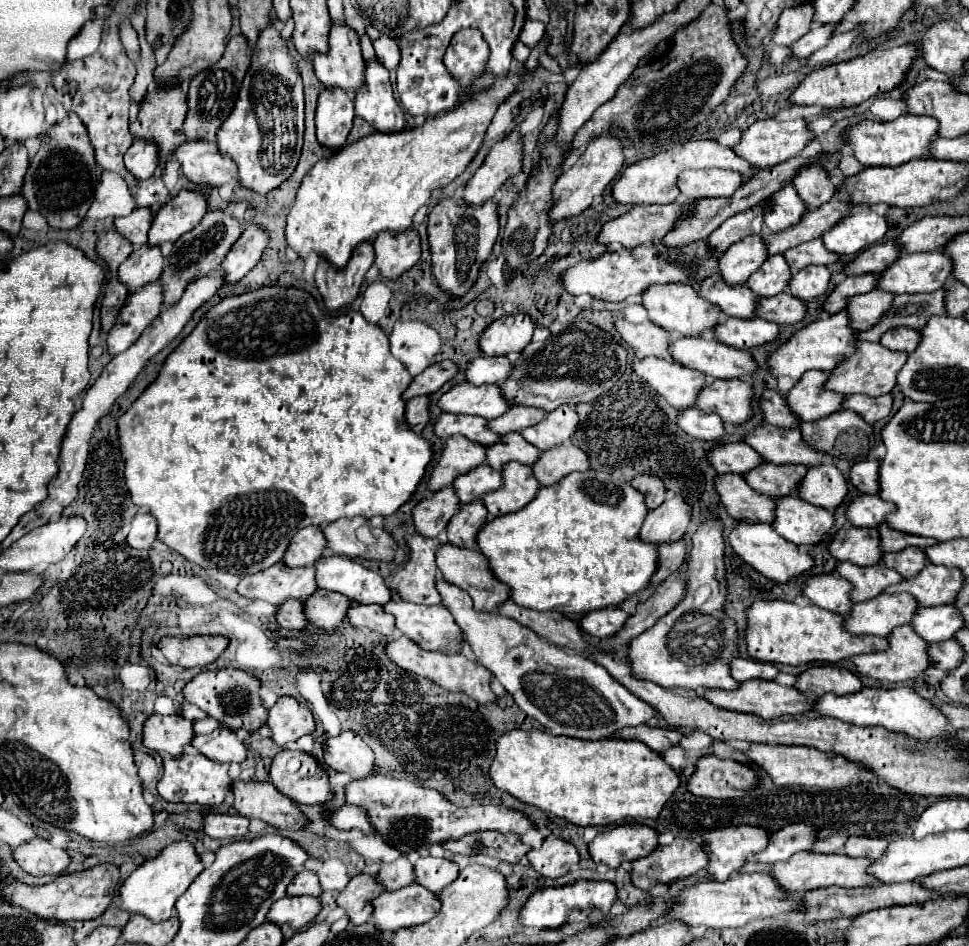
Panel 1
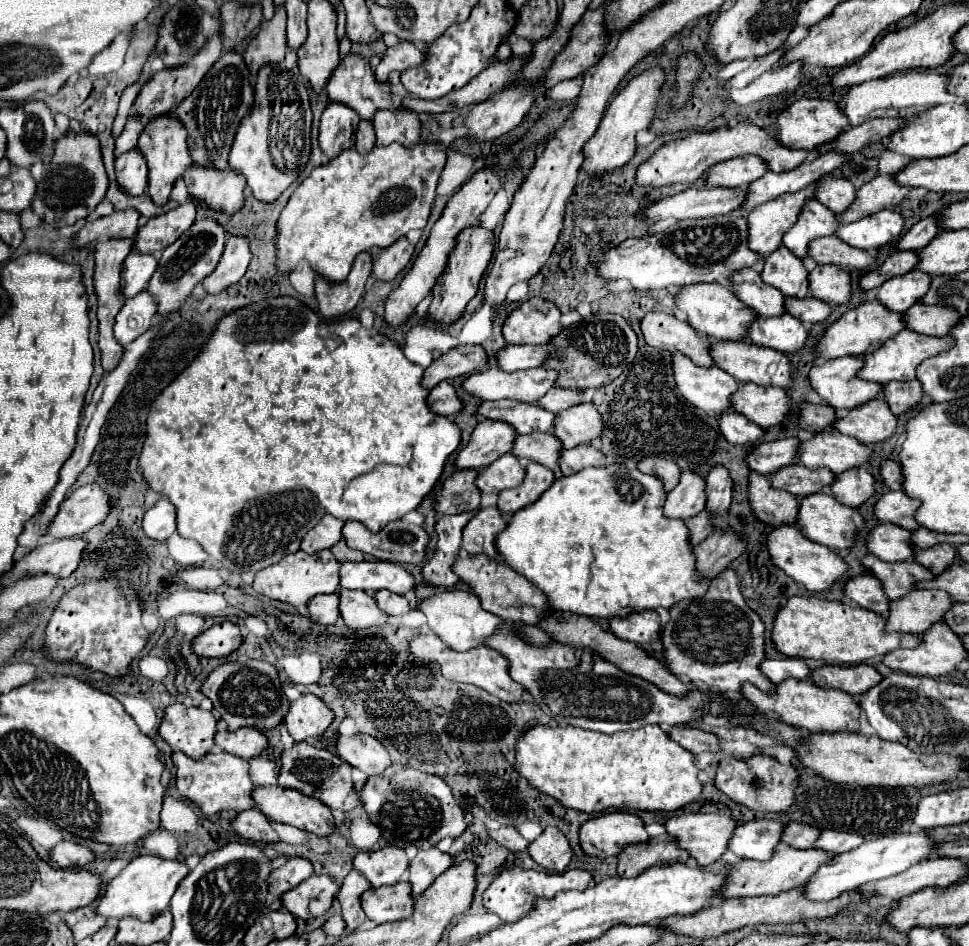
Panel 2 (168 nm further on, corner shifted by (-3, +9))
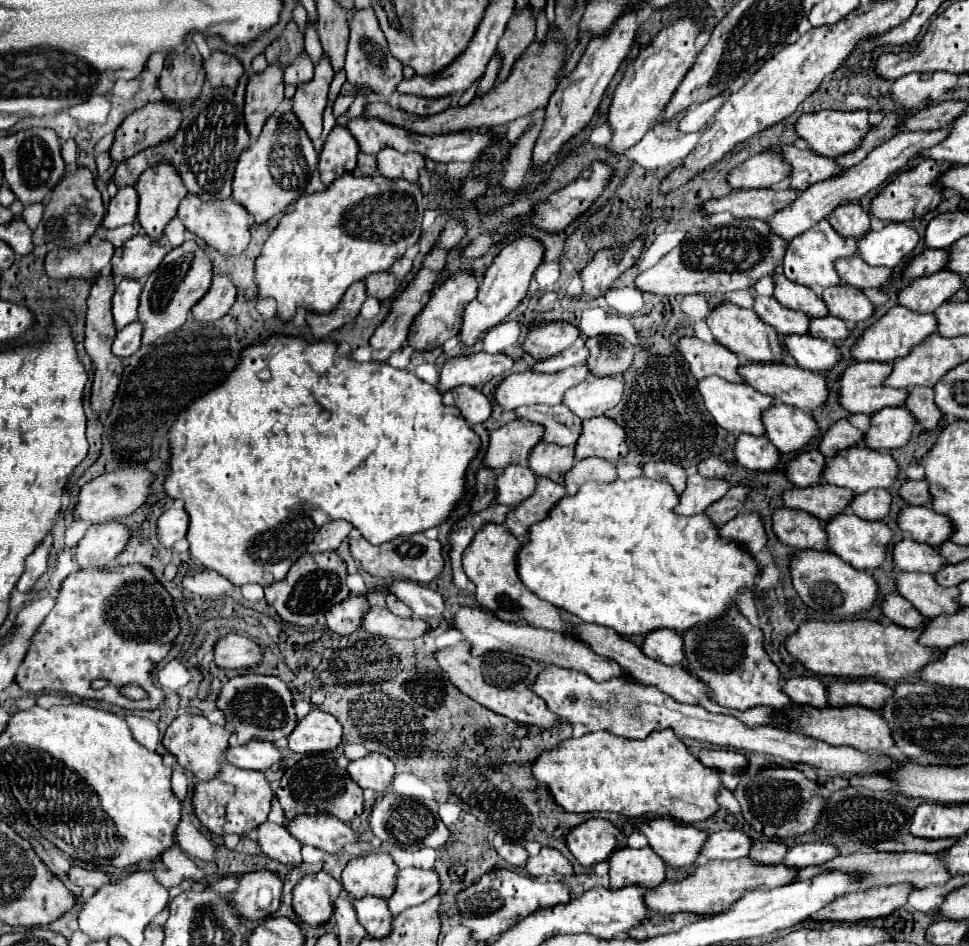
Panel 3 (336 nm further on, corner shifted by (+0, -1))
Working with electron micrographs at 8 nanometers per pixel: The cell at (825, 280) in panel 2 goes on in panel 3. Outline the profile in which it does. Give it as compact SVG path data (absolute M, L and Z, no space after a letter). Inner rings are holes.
M849 284L825 288L821 298L827 306L827 312L835 318L859 322L867 320L873 314L873 304L865 298L865 294L859 288Z

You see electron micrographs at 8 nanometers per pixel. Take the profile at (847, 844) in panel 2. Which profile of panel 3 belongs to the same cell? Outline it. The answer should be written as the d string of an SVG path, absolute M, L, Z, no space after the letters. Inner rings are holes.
M807 842L807 844L797 844L789 848L789 854L785 856L787 866L823 866L825 862L833 860L839 856L837 846L827 844L827 842Z

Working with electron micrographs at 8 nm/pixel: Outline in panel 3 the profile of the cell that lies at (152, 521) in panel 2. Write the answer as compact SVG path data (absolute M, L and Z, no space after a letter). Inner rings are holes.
M171 506L157 520L157 540L165 548L171 548L177 540L185 538L187 522L189 522L189 516L185 514L185 510L177 508L177 506Z

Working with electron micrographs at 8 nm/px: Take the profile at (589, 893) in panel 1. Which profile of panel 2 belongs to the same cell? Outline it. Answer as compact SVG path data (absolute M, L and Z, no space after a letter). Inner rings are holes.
M508 868L502 874L498 874L488 890L484 892L482 904L488 912L496 914L502 922L514 922L520 920L532 906L534 898L552 898L560 890L584 890L592 882L592 874L586 870L566 870L560 874L550 872L538 872L538 870L524 870L524 868Z

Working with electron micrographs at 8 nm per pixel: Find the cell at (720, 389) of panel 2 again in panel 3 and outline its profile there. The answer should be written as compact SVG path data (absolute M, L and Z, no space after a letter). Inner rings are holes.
M709 376L709 378L703 378L697 382L697 388L695 388L701 398L703 398L703 404L705 404L705 410L713 416L713 420L729 430L731 434L753 434L753 436L759 436L763 434L763 424L761 424L761 412L773 404L773 398L767 398L765 394L759 394L757 390L753 390L751 386L747 384L733 384L733 382L725 382L723 378L717 378L717 376Z

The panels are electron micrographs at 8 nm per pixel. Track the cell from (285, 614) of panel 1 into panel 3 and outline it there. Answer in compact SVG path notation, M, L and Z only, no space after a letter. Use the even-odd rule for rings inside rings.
M347 596L325 612L325 626L335 634L351 634L361 626L361 614L369 608L363 596Z

